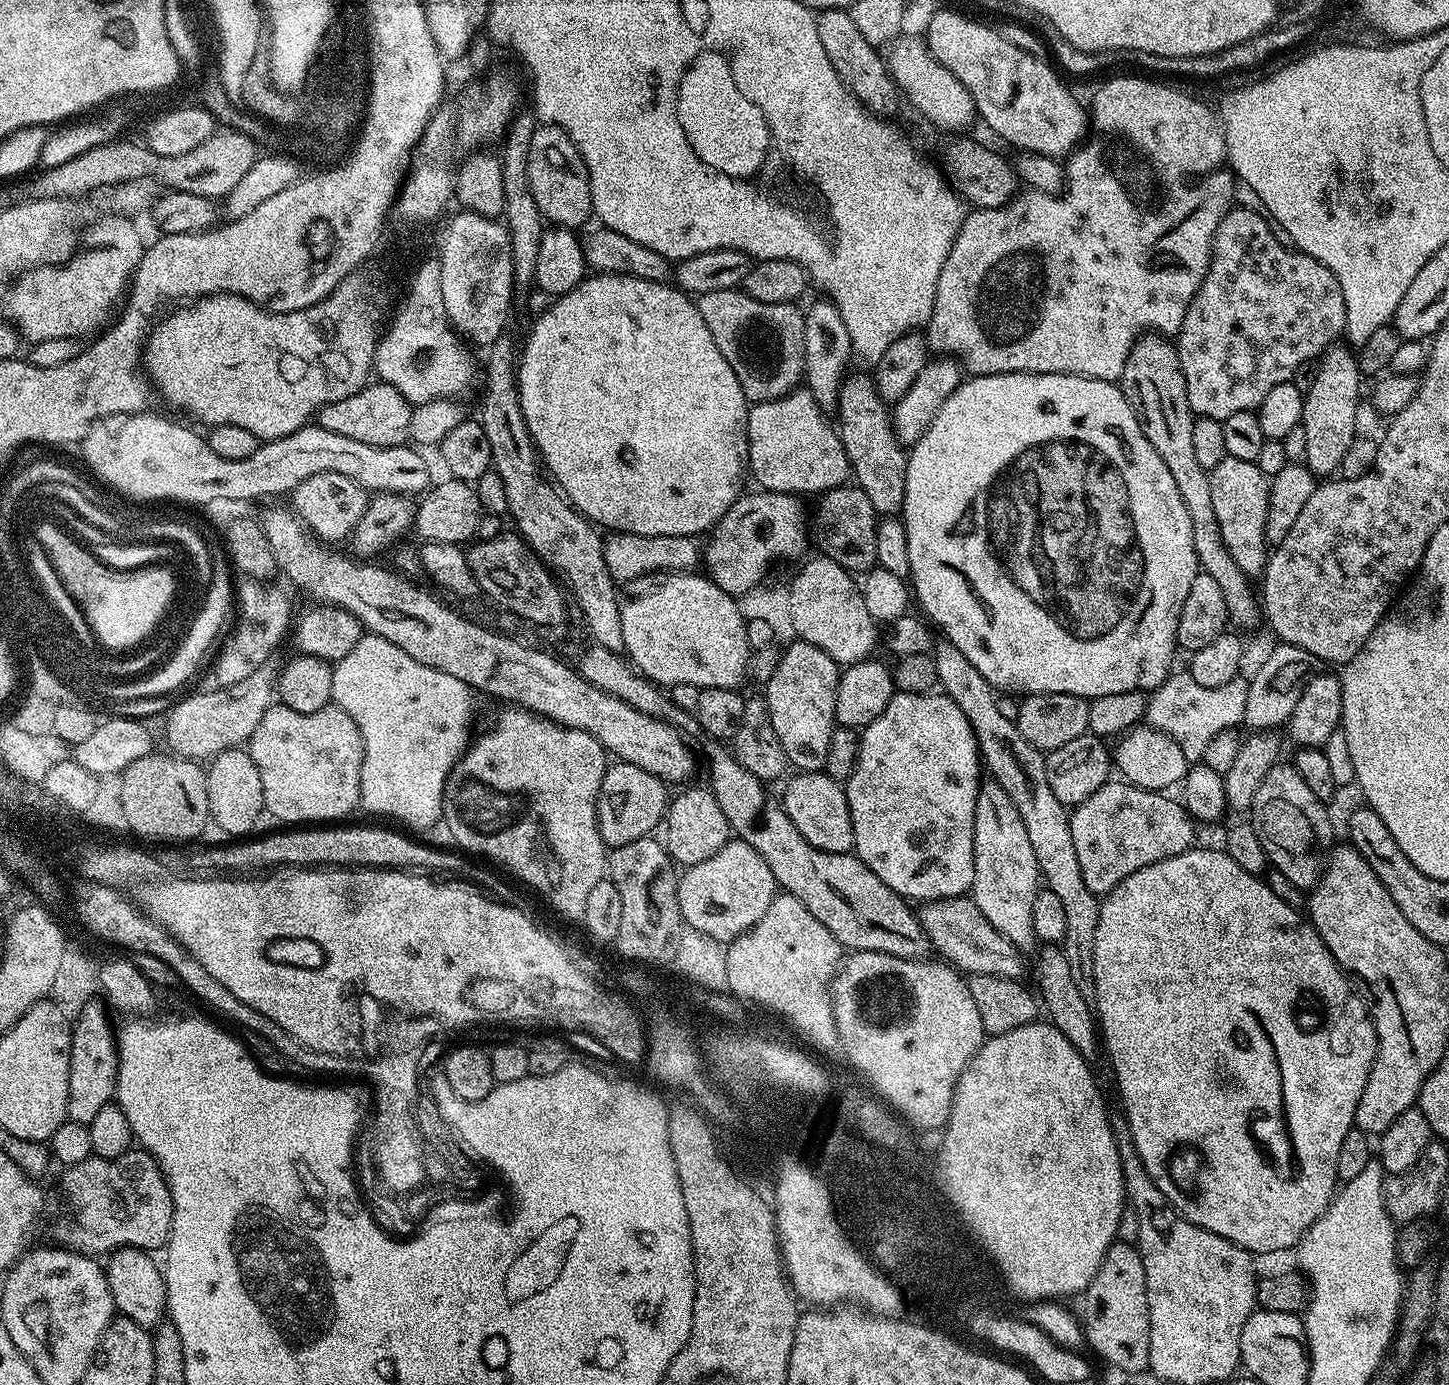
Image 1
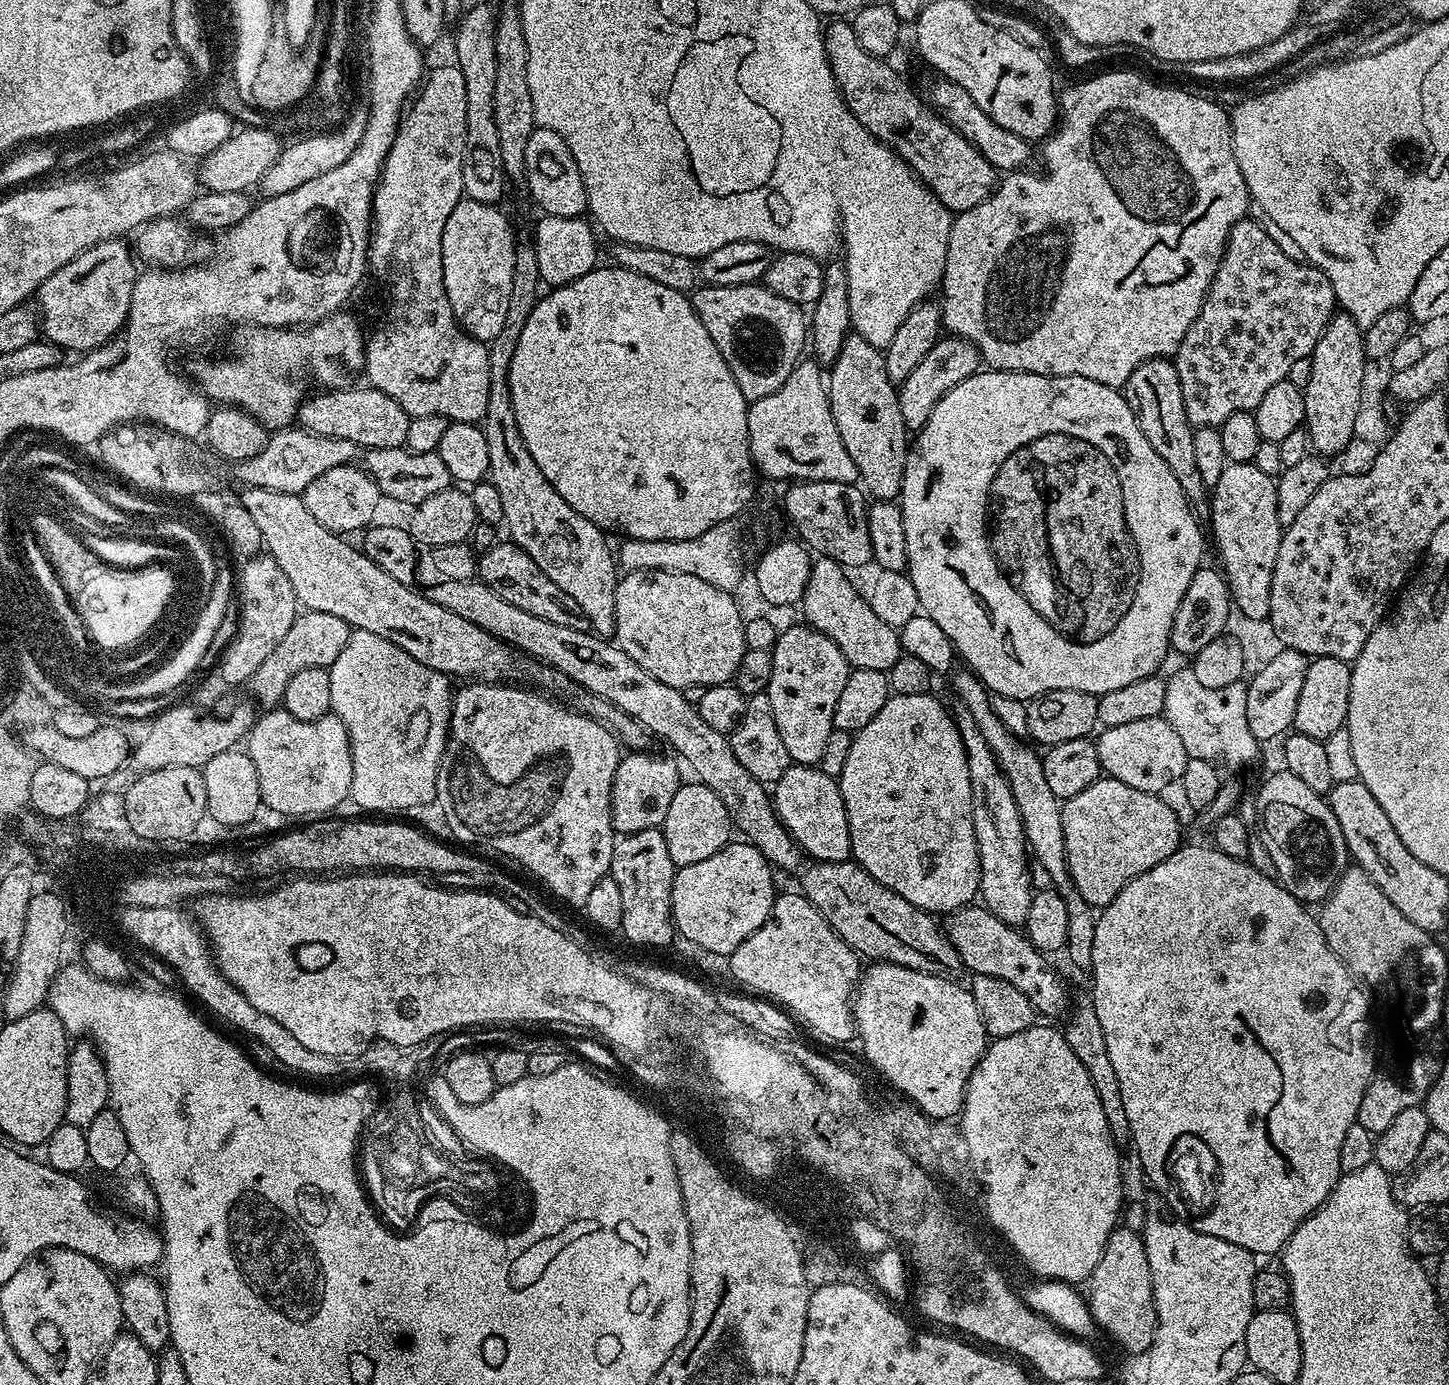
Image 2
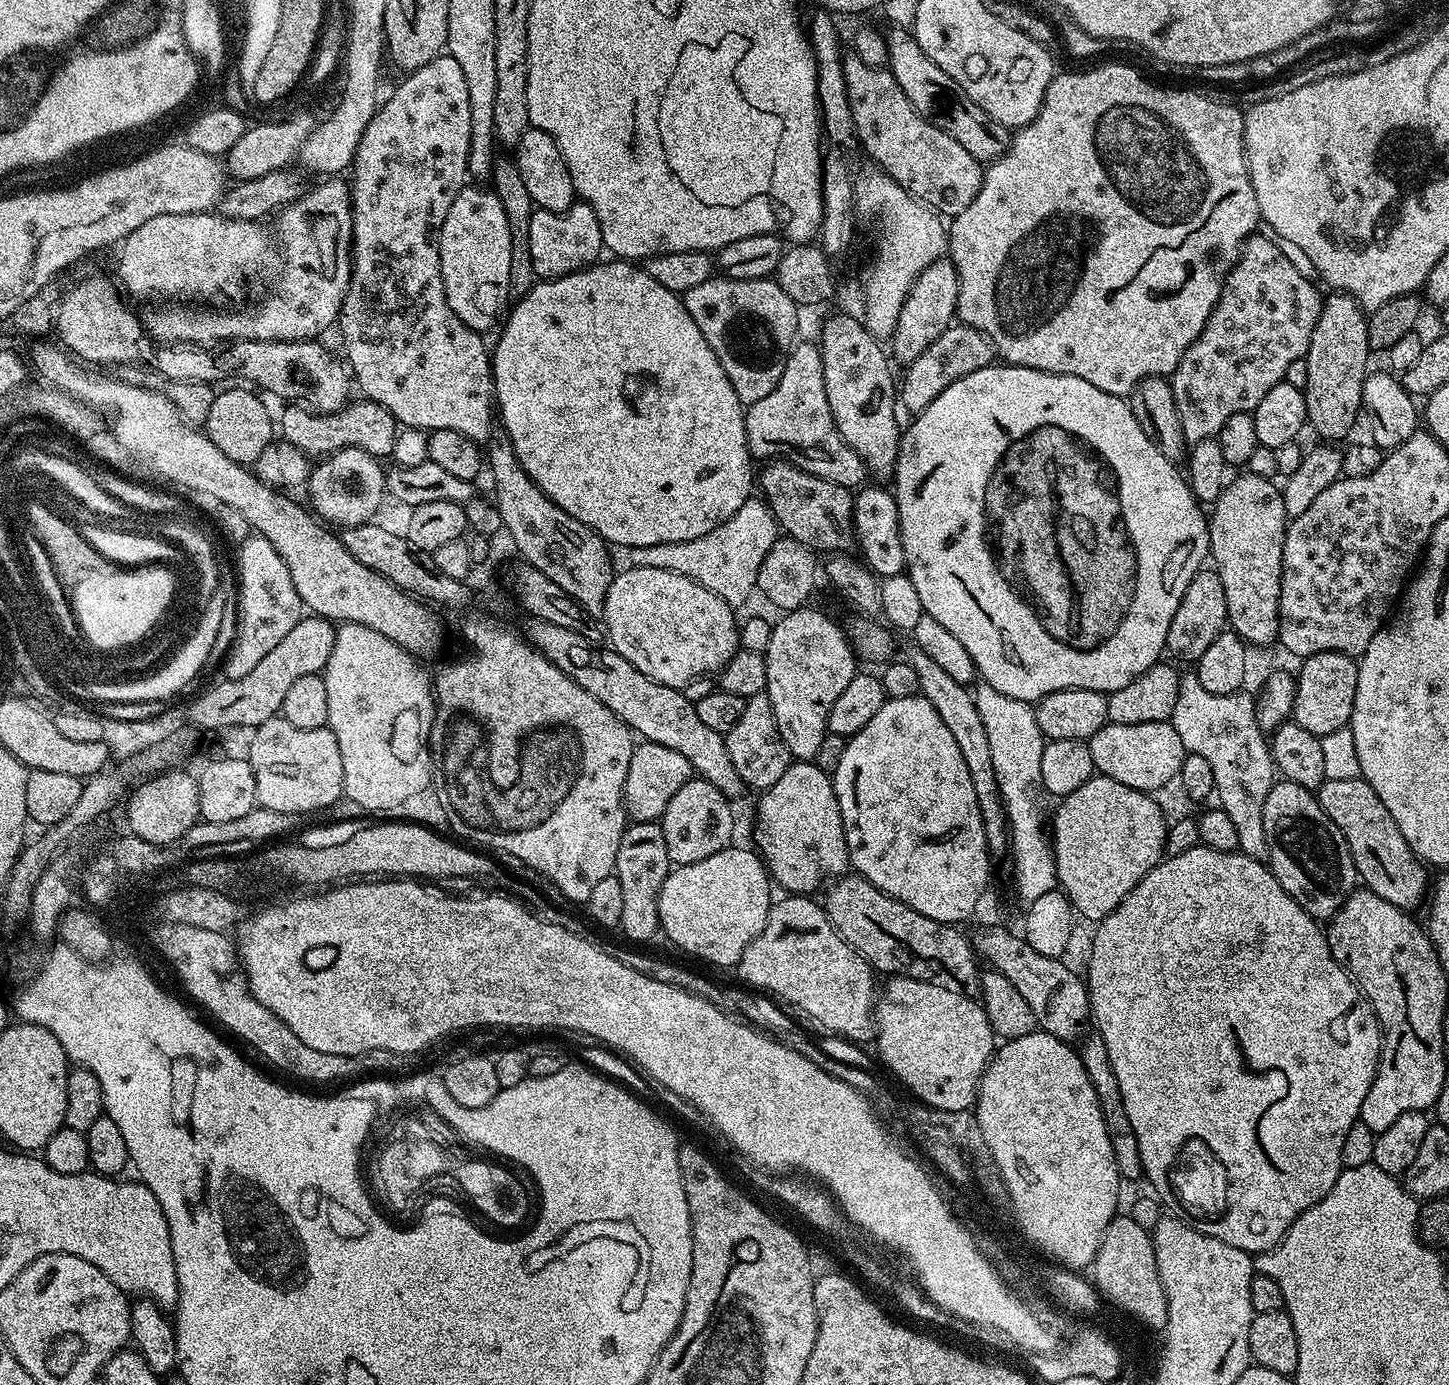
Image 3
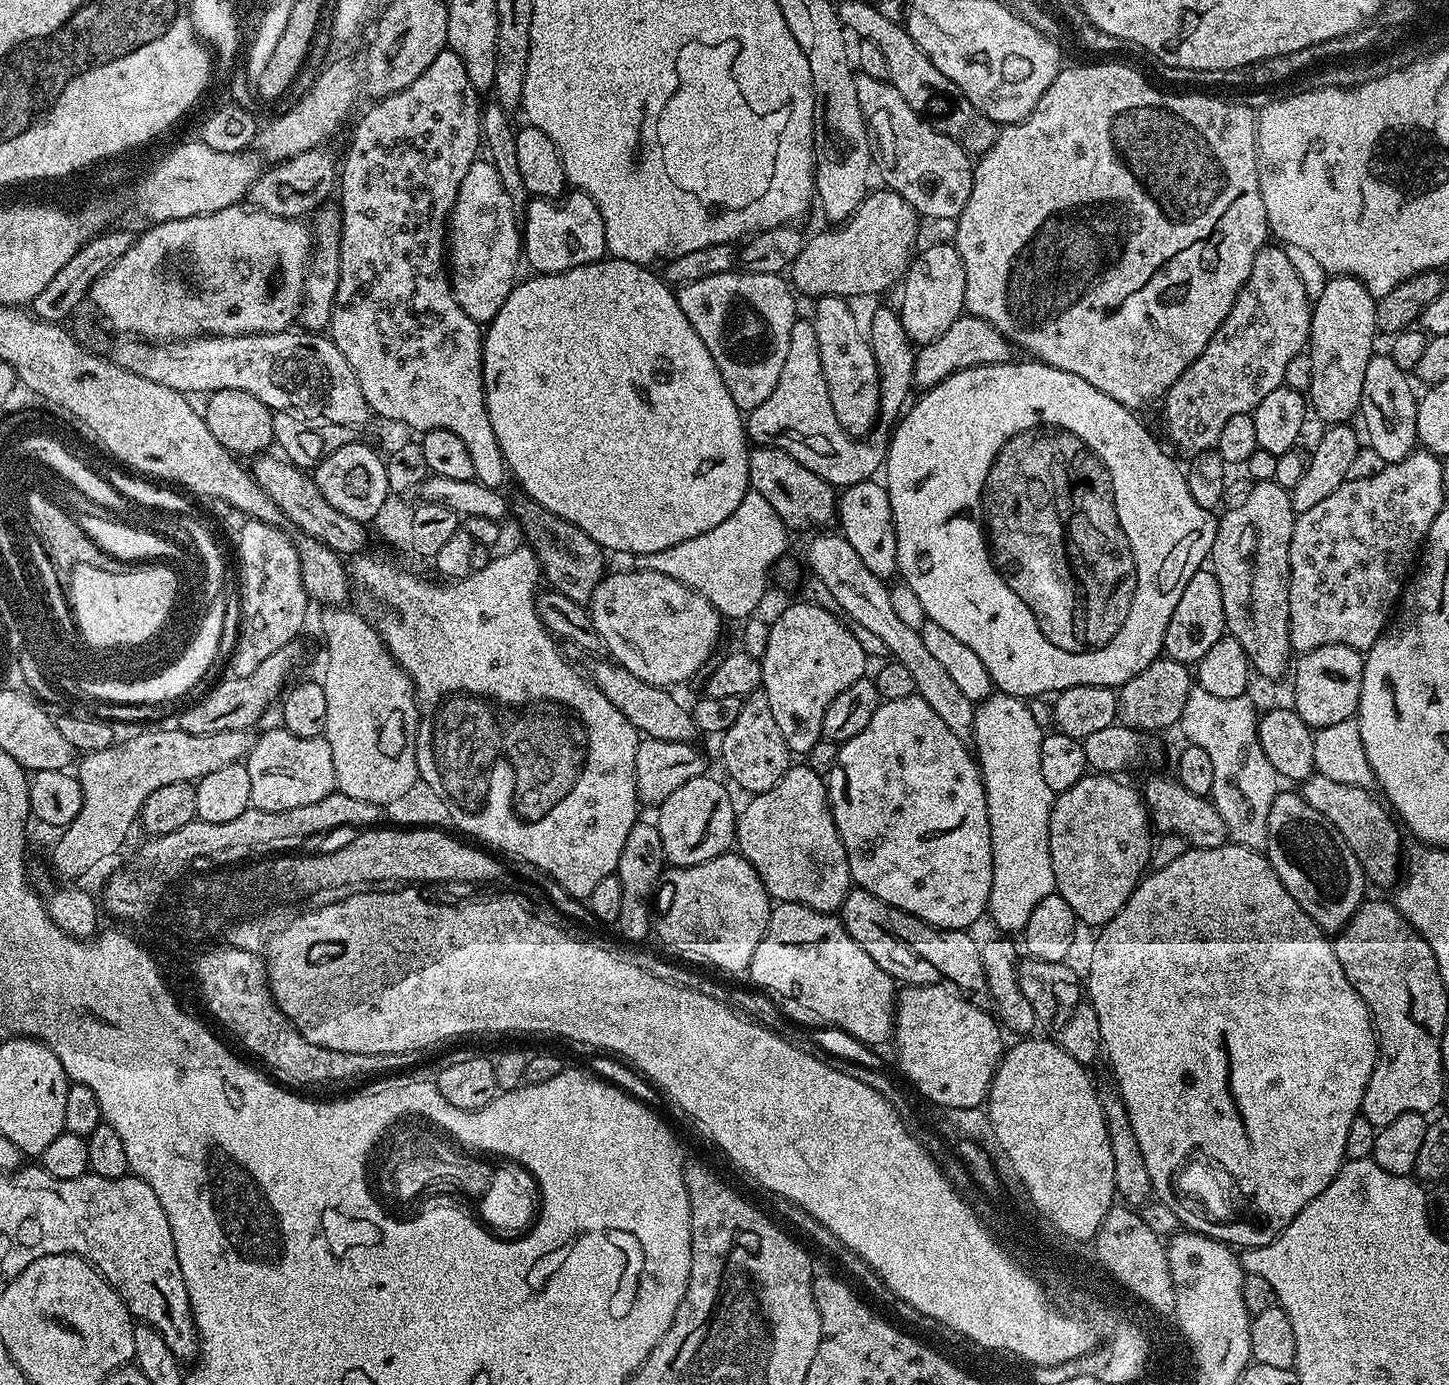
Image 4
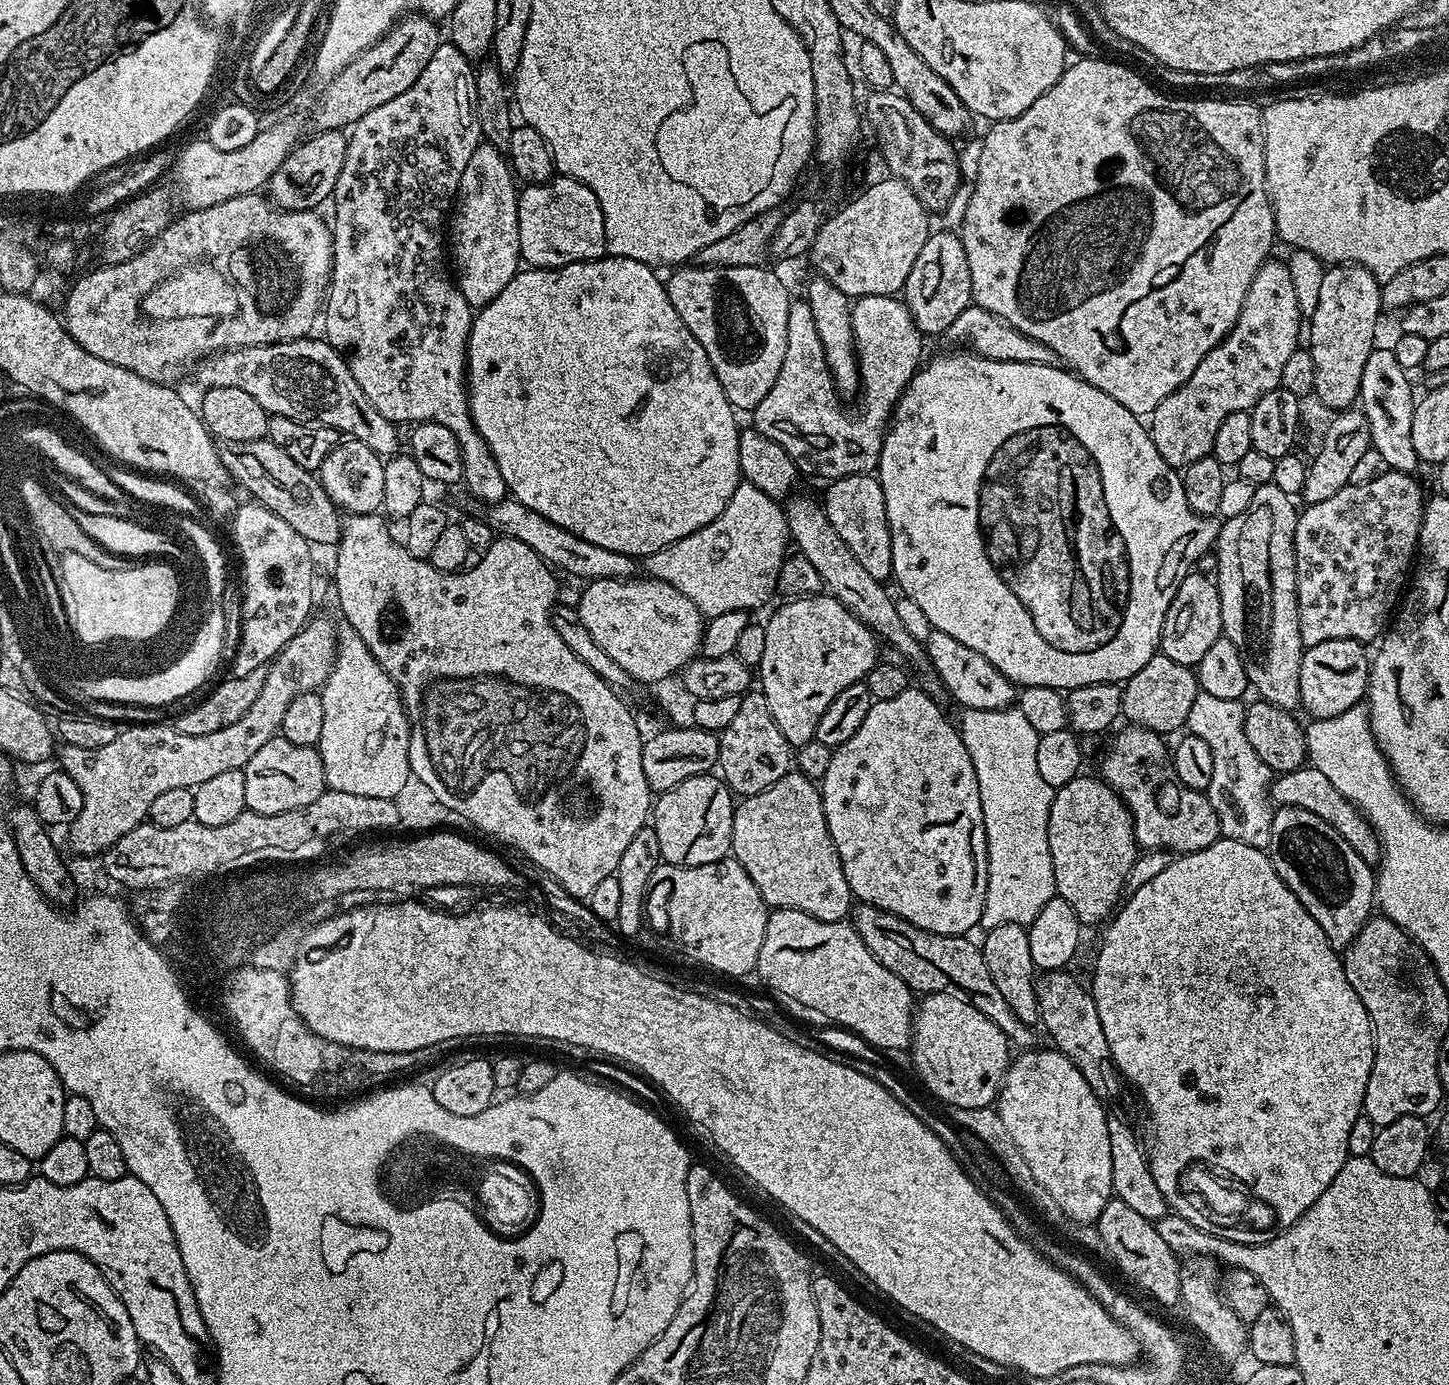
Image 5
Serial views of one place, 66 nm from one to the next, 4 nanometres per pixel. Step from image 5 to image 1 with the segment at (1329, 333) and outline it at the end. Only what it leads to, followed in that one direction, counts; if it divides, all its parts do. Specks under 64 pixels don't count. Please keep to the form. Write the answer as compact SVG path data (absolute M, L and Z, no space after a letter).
M1333 346L1319 357L1316 377L1310 390L1304 393L1304 432L1303 463L1318 478L1328 478L1339 469L1350 442L1357 438L1355 414L1362 401L1360 380L1362 373L1357 353L1351 347Z

